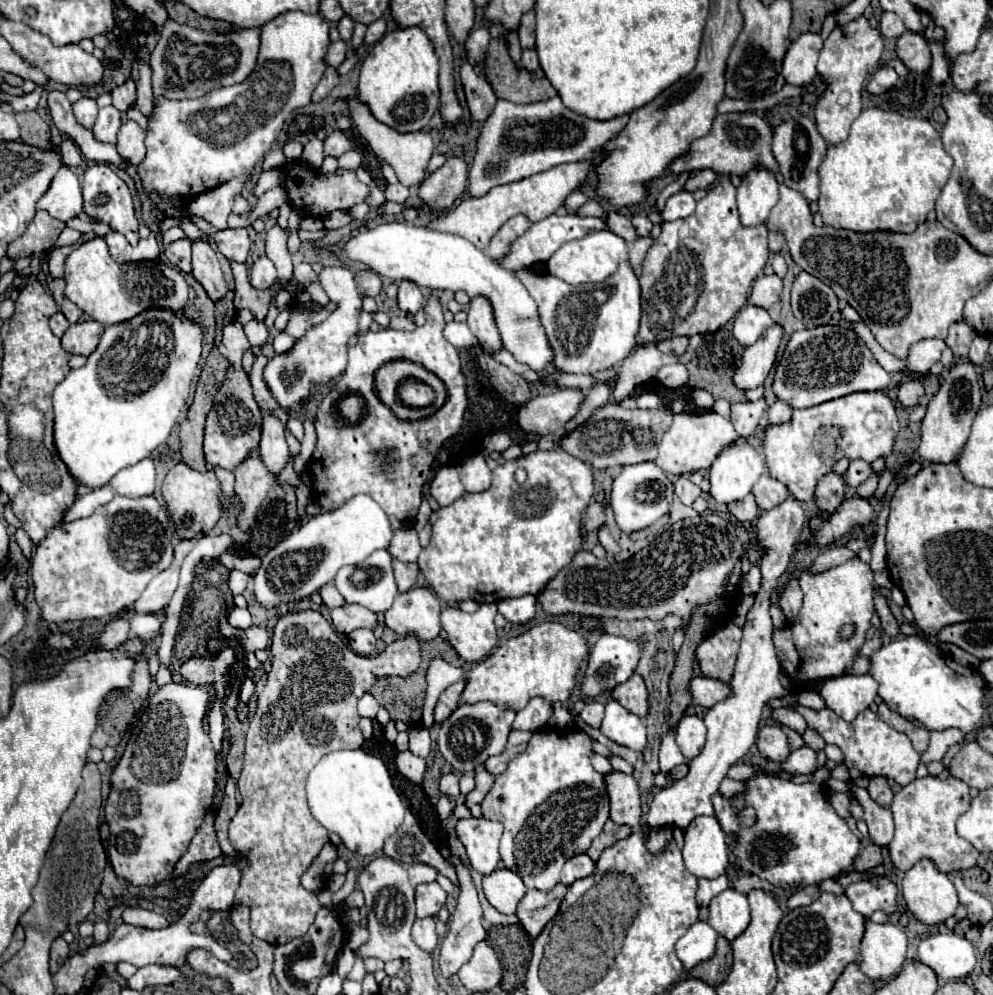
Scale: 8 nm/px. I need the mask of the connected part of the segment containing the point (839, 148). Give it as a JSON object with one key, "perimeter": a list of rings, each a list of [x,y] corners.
{"perimeter":[[[868,107],[852,123],[850,135],[840,145],[828,147],[826,159],[822,161],[820,173],[820,199],[818,209],[822,213],[824,225],[836,229],[848,229],[856,233],[870,231],[894,231],[912,233],[922,221],[926,221],[928,211],[934,209],[934,201],[948,181],[952,169],[952,157],[942,149],[940,133],[926,119],[906,119],[900,113],[882,111],[878,107]]]}

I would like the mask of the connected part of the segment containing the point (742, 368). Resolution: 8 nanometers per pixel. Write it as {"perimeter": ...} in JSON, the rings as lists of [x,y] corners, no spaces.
{"perimeter":[[[770,327],[754,345],[746,347],[742,353],[742,363],[734,369],[732,383],[738,389],[756,389],[766,379],[768,371],[776,361],[776,351],[782,339],[782,327]]]}

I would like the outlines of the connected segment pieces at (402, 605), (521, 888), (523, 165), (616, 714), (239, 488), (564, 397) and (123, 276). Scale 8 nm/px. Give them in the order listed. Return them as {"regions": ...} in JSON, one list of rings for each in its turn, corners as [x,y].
{"regions":[[[[414,587],[410,589],[410,593],[400,593],[394,601],[394,605],[384,613],[386,617],[386,625],[396,631],[398,635],[416,635],[422,641],[434,639],[440,633],[440,601],[434,595],[434,591],[430,587]]],[[[496,869],[494,873],[484,877],[482,885],[490,905],[504,915],[516,913],[516,905],[526,893],[524,881],[510,869]]],[[[558,95],[530,105],[516,105],[512,101],[498,99],[494,111],[484,121],[478,139],[474,177],[470,179],[470,195],[486,195],[496,185],[514,183],[562,163],[590,161],[594,157],[594,151],[602,147],[610,137],[614,137],[614,133],[618,133],[618,129],[622,129],[626,121],[628,115],[620,115],[608,121],[594,121],[582,117],[566,109]]],[[[610,701],[606,705],[606,715],[602,719],[600,731],[610,741],[632,751],[642,751],[646,747],[646,725],[640,721],[640,717],[632,715],[618,701]]],[[[252,449],[250,455],[234,469],[234,475],[236,475],[234,491],[238,499],[244,503],[244,511],[240,511],[238,515],[238,525],[240,529],[246,531],[248,527],[254,525],[256,521],[254,517],[260,503],[264,501],[268,491],[278,483],[278,475],[264,465],[260,449]]],[[[556,389],[530,399],[518,411],[518,423],[526,433],[552,435],[562,433],[564,425],[578,413],[584,403],[580,389]]],[[[94,237],[86,243],[82,243],[78,249],[74,249],[68,259],[66,259],[66,297],[76,303],[86,315],[90,315],[94,321],[102,323],[102,325],[116,325],[116,323],[124,323],[136,315],[140,315],[146,309],[158,307],[158,309],[168,309],[174,315],[182,317],[186,303],[188,303],[188,283],[184,279],[184,275],[172,267],[170,263],[158,259],[156,261],[138,261],[138,263],[116,263],[110,253],[108,253],[108,245],[106,241],[102,241],[102,237]]]]}

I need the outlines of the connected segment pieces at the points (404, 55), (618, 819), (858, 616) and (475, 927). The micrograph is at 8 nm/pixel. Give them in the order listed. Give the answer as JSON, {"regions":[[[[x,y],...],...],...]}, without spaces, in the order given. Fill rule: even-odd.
{"regions":[[[[408,27],[408,29],[396,29],[386,33],[368,53],[366,61],[362,63],[360,69],[360,85],[358,85],[358,97],[362,99],[362,103],[368,105],[370,113],[384,125],[388,125],[390,129],[398,131],[398,133],[412,133],[412,131],[420,131],[428,125],[428,121],[432,119],[434,111],[440,105],[440,89],[438,89],[438,55],[434,51],[432,41],[428,39],[428,35],[418,29],[418,27]]],[[[610,771],[604,775],[604,783],[610,797],[610,819],[616,825],[640,825],[642,811],[636,779],[622,771]]],[[[858,557],[822,573],[812,573],[806,569],[798,579],[802,579],[804,605],[786,627],[772,631],[772,643],[776,647],[782,671],[790,677],[792,695],[806,691],[810,685],[816,687],[816,683],[822,679],[846,675],[866,641],[866,631],[872,625],[870,619],[874,613],[872,569]],[[848,623],[854,625],[854,635],[844,639],[840,629]]],[[[462,859],[458,865],[456,865],[456,875],[458,875],[458,887],[460,887],[460,895],[458,895],[458,905],[452,913],[452,919],[450,919],[450,927],[448,927],[448,933],[442,941],[442,951],[440,951],[440,969],[442,969],[442,975],[448,979],[452,977],[470,957],[472,957],[472,951],[474,947],[486,939],[486,929],[482,925],[482,907],[478,899],[478,893],[476,885],[472,881],[472,875],[470,875],[470,869],[466,865],[466,861]]]]}

